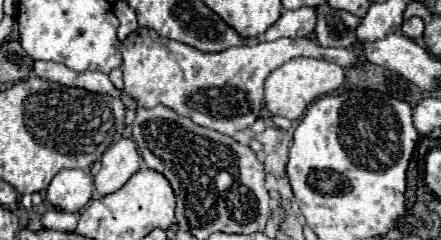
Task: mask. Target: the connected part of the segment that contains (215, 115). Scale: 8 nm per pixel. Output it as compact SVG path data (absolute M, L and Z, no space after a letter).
M138 28L122 42L124 92L142 108L164 104L194 124L234 136L250 128L260 116L264 100L264 80L284 62L310 56L334 62L342 68L360 66L360 58L346 48L322 48L310 38L280 38L254 46L236 46L218 54L206 54L182 42L162 38L150 28Z

